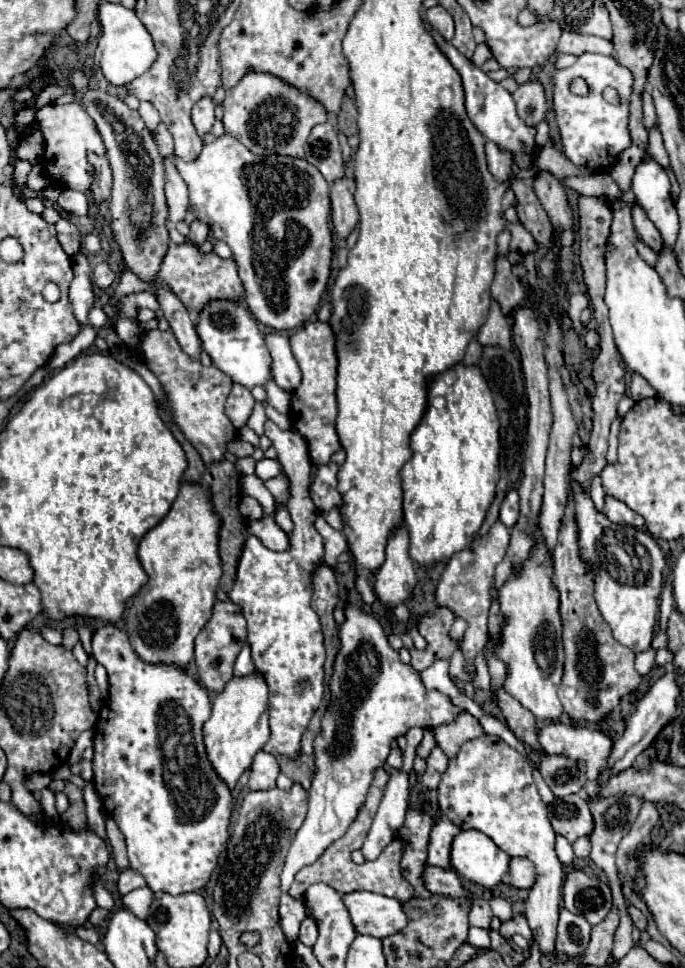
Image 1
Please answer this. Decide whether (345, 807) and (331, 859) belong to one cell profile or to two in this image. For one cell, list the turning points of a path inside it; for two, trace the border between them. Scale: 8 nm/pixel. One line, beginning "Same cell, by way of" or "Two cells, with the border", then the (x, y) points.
Two cells, with the border (304, 868), (318, 860), (326, 851), (326, 848), (330, 847), (330, 844), (344, 836), (350, 824), (358, 815), (358, 810), (366, 801), (372, 778)

